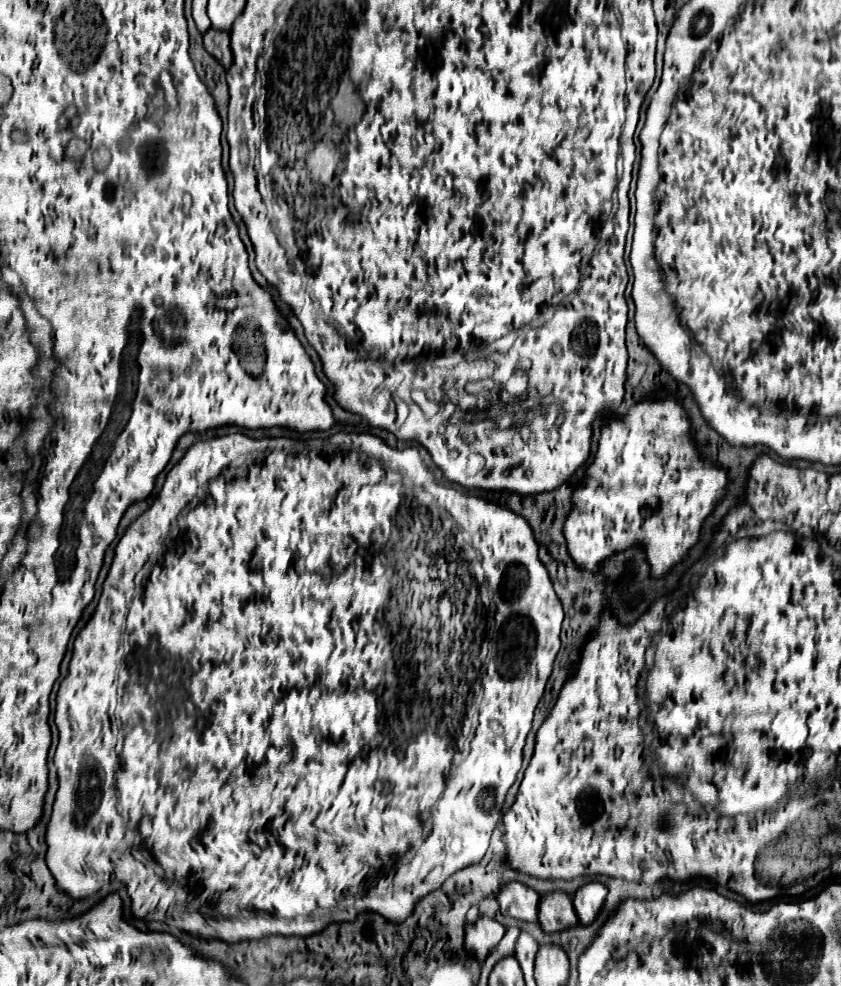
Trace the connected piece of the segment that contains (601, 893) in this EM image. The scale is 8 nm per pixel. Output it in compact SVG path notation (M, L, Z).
M588 883L574 893L574 907L576 907L576 913L580 915L582 925L590 925L596 919L606 899L606 893L608 889L602 883Z

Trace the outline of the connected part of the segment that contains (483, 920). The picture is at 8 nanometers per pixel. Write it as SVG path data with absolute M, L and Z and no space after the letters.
M480 915L474 923L464 925L464 949L482 963L490 949L502 939L502 935L504 935L502 923Z

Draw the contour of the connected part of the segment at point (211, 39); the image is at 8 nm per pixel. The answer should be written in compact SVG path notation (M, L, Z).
M208 29L204 33L204 49L224 67L228 69L232 63L232 51L230 51L230 35L226 31Z

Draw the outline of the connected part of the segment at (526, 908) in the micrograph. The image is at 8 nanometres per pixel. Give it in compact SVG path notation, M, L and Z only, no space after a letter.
M520 881L504 883L498 893L502 915L520 919L520 921L536 923L532 921L532 917L538 917L538 901L540 901L540 895Z

